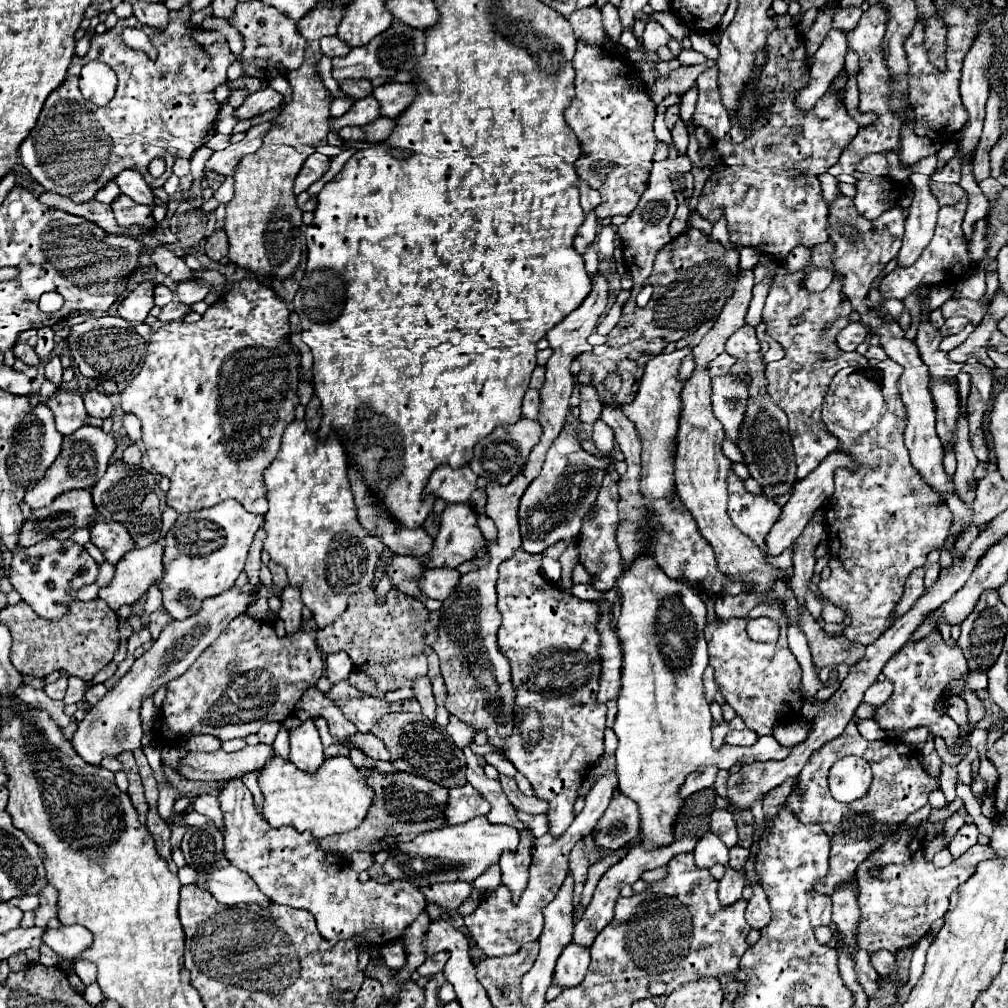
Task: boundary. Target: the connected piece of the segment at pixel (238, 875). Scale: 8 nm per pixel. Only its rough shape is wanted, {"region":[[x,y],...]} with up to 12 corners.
{"region":[[232,865],[208,875],[208,891],[224,905],[272,901]]}

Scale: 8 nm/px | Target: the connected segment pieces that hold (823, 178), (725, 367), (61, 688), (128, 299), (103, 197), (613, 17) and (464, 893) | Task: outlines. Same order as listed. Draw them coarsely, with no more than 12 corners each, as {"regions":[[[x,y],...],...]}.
{"regions":[[[820,175],[822,197],[830,207],[838,197],[838,179]],[[722,353],[708,365],[710,375],[728,373],[736,365],[732,355]],[[66,677],[44,687],[50,699],[64,699]],[[140,283],[128,293],[118,315],[144,323],[154,307],[154,285]],[[108,183],[94,199],[112,203],[120,197],[116,183]],[[612,3],[602,7],[602,21],[612,43],[618,43],[622,25]],[[468,883],[422,887],[426,899],[456,911],[472,893]]]}

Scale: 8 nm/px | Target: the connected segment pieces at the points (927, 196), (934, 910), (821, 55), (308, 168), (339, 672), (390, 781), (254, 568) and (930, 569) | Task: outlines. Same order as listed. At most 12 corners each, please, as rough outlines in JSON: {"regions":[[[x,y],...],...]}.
{"regions":[[[910,173],[908,207],[898,265],[912,265],[934,235],[938,199],[930,177]],[[898,825],[856,869],[858,947],[898,953],[948,911],[980,861],[924,857]],[[830,29],[812,57],[810,83],[796,95],[802,111],[828,91],[844,67],[846,33]],[[314,153],[302,165],[294,193],[306,191],[330,169],[330,159]],[[346,653],[326,657],[330,683],[348,679],[352,661]],[[366,773],[376,801],[352,833],[320,839],[338,855],[378,853],[448,821],[448,789],[416,775]],[[258,529],[246,561],[250,585],[260,583],[260,553],[266,533]],[[926,563],[924,585],[930,589],[940,573],[939,563]]]}

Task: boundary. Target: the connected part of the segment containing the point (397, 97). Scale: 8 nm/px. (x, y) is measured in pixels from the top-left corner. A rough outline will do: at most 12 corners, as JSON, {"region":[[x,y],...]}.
{"region":[[386,83],[372,93],[384,117],[398,117],[418,95],[416,83]]}

